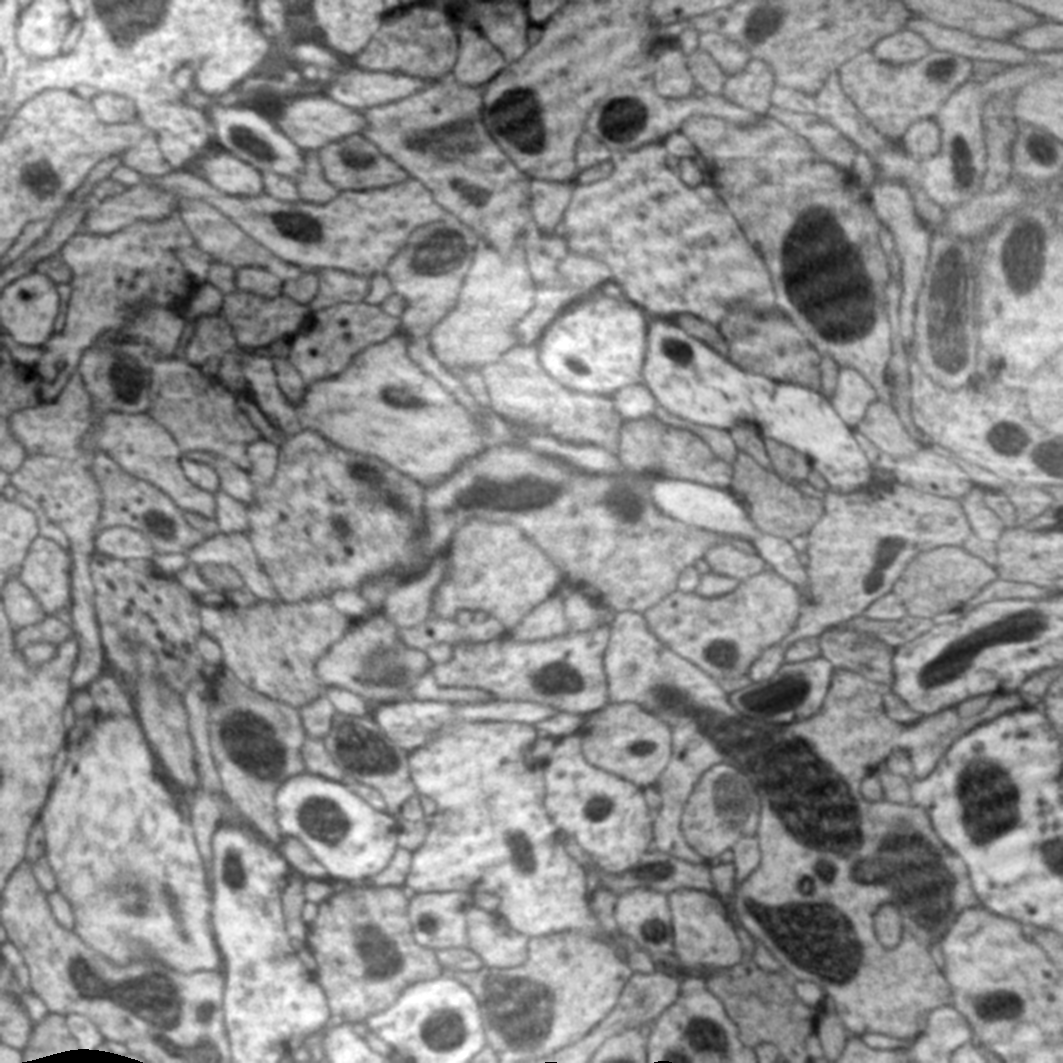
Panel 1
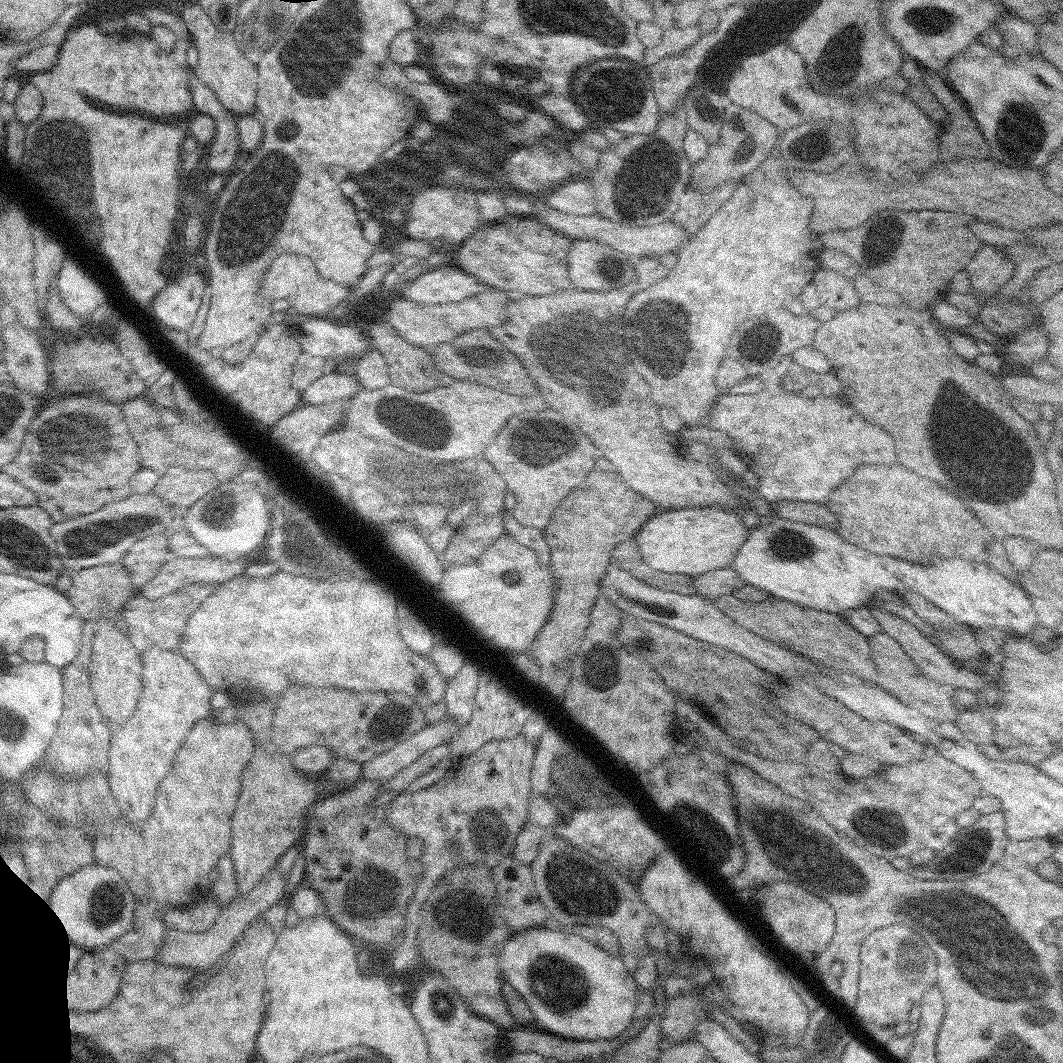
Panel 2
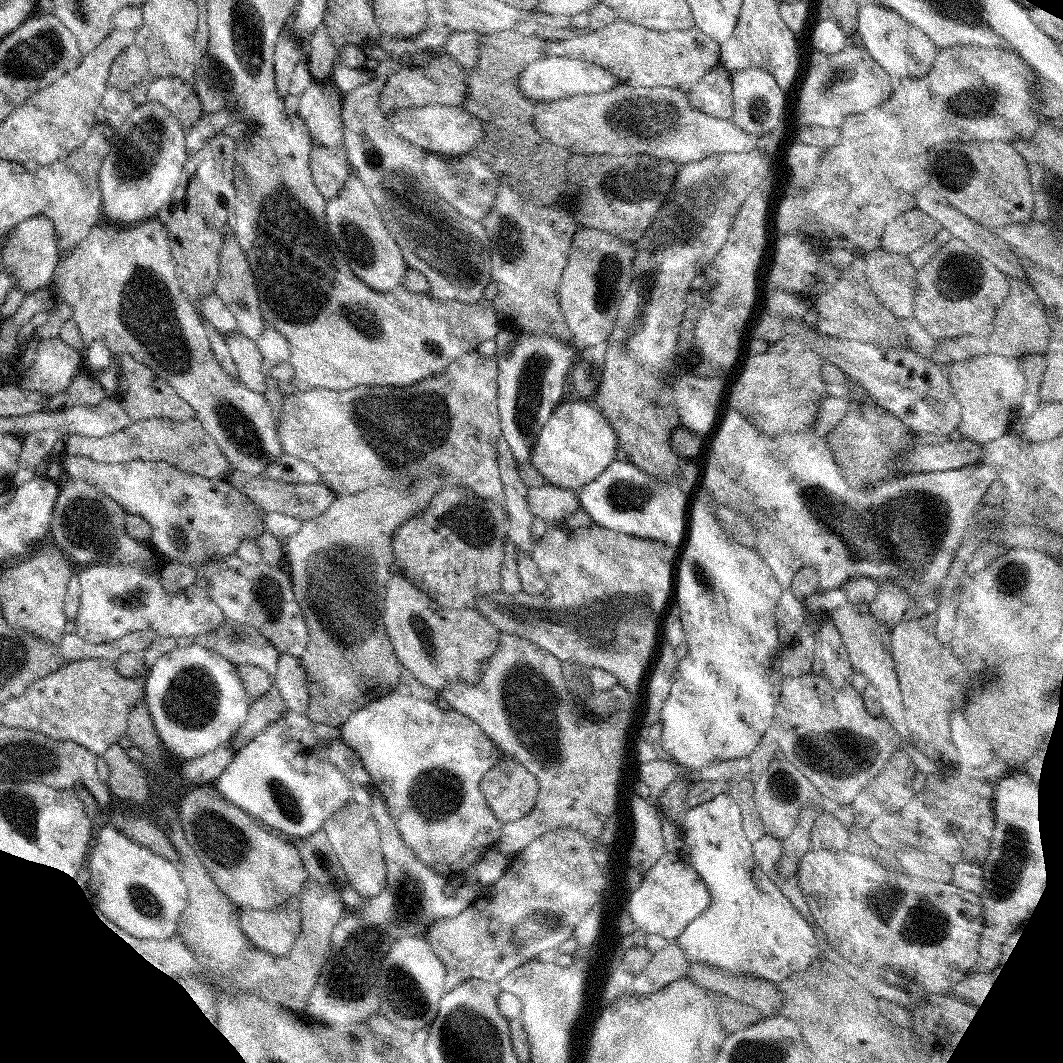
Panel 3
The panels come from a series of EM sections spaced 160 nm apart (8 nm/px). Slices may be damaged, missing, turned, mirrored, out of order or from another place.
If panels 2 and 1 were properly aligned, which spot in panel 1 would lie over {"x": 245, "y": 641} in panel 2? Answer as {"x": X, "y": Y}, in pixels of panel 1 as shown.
{"x": 34, "y": 449}

